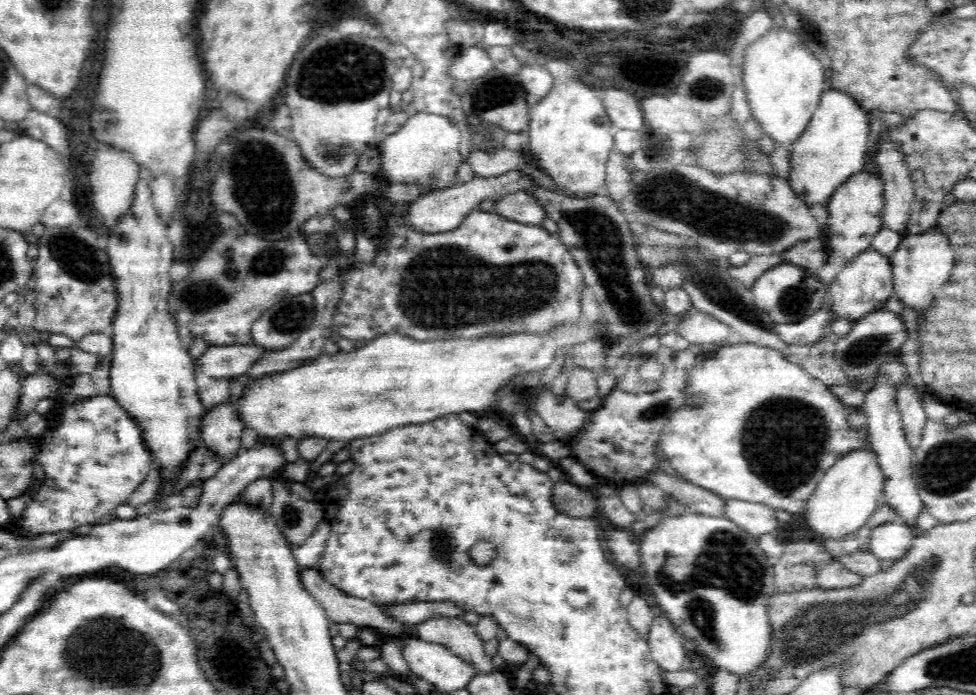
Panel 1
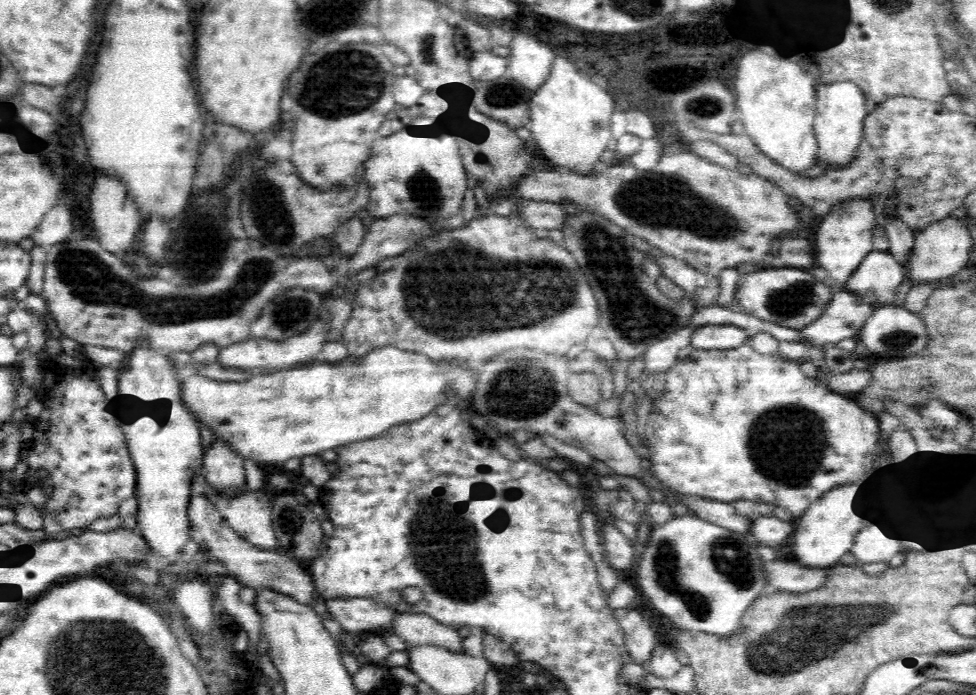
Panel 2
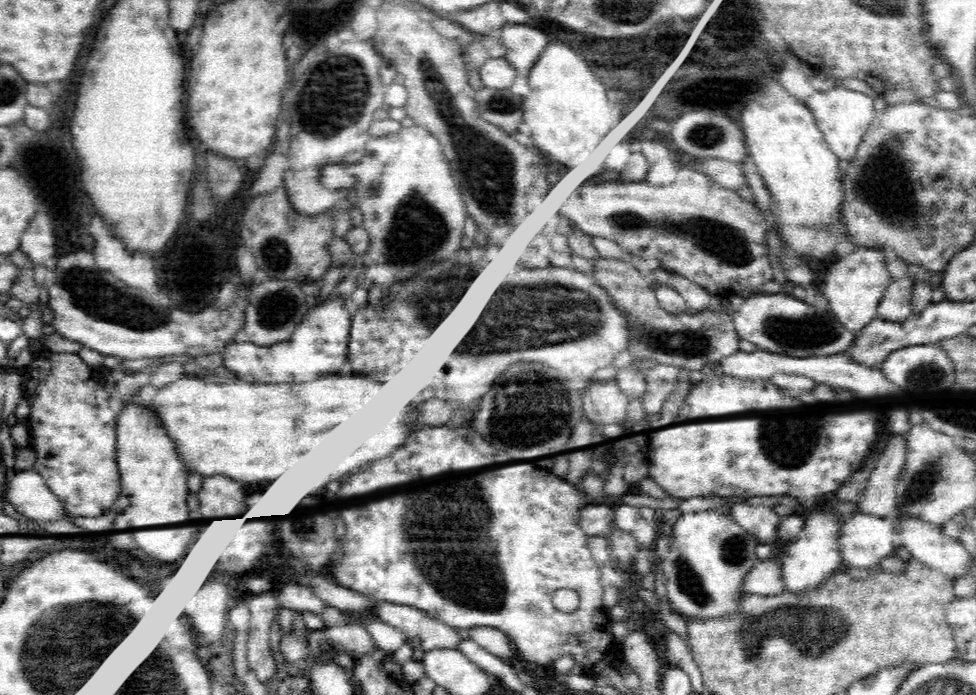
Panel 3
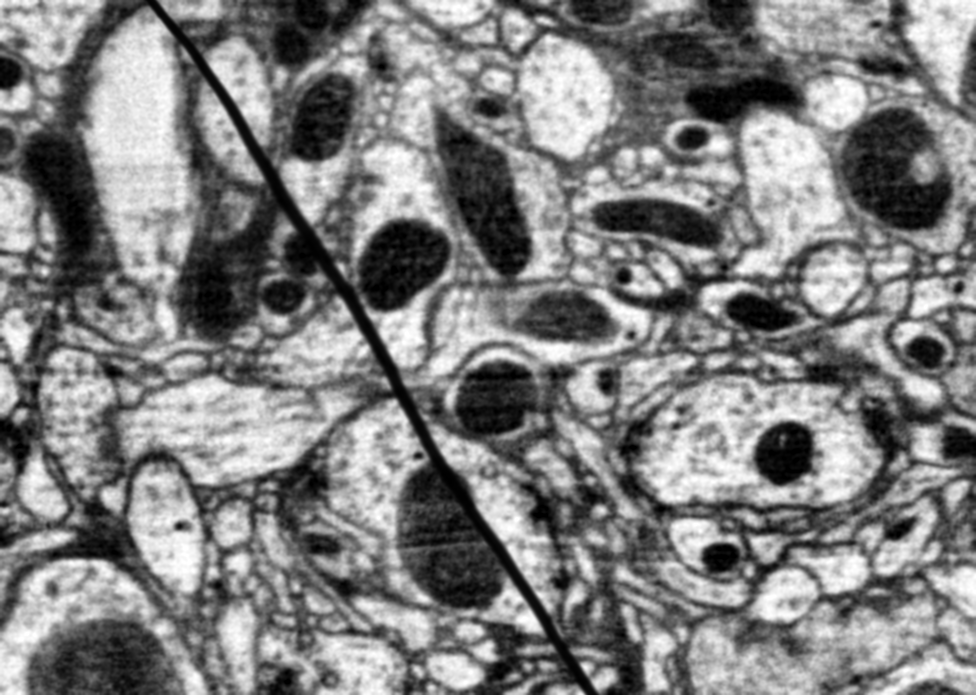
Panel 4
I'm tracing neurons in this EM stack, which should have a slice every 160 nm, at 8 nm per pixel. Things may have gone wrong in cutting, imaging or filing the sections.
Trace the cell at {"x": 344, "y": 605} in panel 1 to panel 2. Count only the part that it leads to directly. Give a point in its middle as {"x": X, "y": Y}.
{"x": 252, "y": 567}

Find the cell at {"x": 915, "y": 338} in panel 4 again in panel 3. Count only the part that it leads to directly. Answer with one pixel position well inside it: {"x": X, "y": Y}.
{"x": 924, "y": 371}

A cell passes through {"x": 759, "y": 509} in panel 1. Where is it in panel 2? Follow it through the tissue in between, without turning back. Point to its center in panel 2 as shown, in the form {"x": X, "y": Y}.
{"x": 770, "y": 530}

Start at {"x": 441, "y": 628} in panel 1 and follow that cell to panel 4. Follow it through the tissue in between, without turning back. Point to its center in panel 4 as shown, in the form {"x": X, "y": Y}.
{"x": 416, "y": 626}

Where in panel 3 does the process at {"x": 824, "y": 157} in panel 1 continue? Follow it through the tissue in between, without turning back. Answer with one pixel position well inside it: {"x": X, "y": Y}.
{"x": 843, "y": 117}

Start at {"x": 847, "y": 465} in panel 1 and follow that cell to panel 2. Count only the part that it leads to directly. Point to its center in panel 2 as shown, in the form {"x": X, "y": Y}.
{"x": 823, "y": 535}

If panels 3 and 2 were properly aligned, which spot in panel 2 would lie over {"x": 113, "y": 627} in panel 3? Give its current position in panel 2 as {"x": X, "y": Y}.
{"x": 124, "y": 647}

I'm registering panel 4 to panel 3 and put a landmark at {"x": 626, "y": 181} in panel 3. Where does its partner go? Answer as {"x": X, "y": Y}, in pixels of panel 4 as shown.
{"x": 613, "y": 172}

